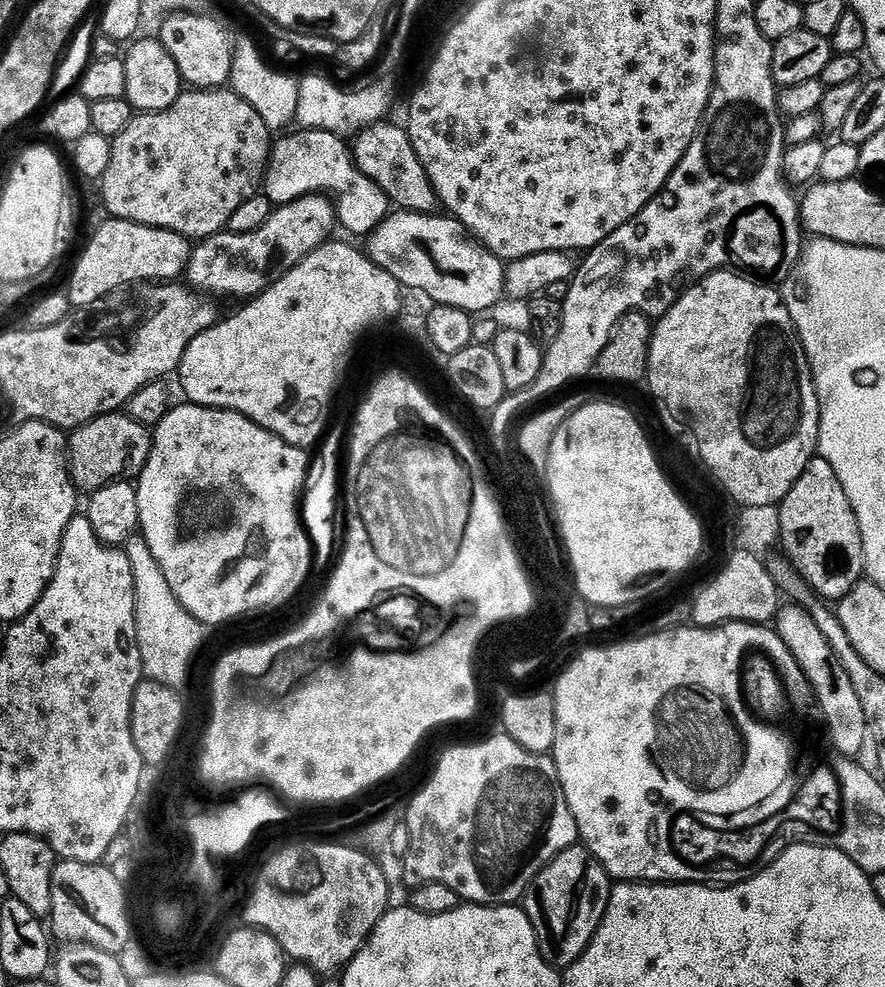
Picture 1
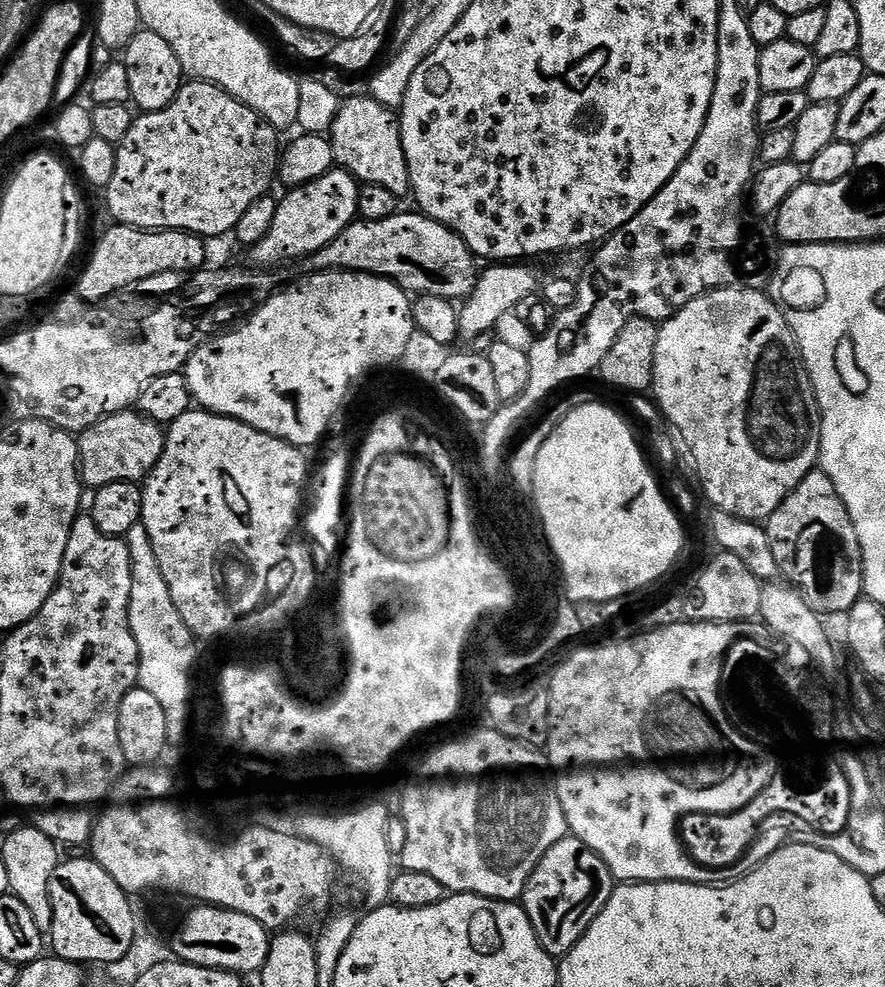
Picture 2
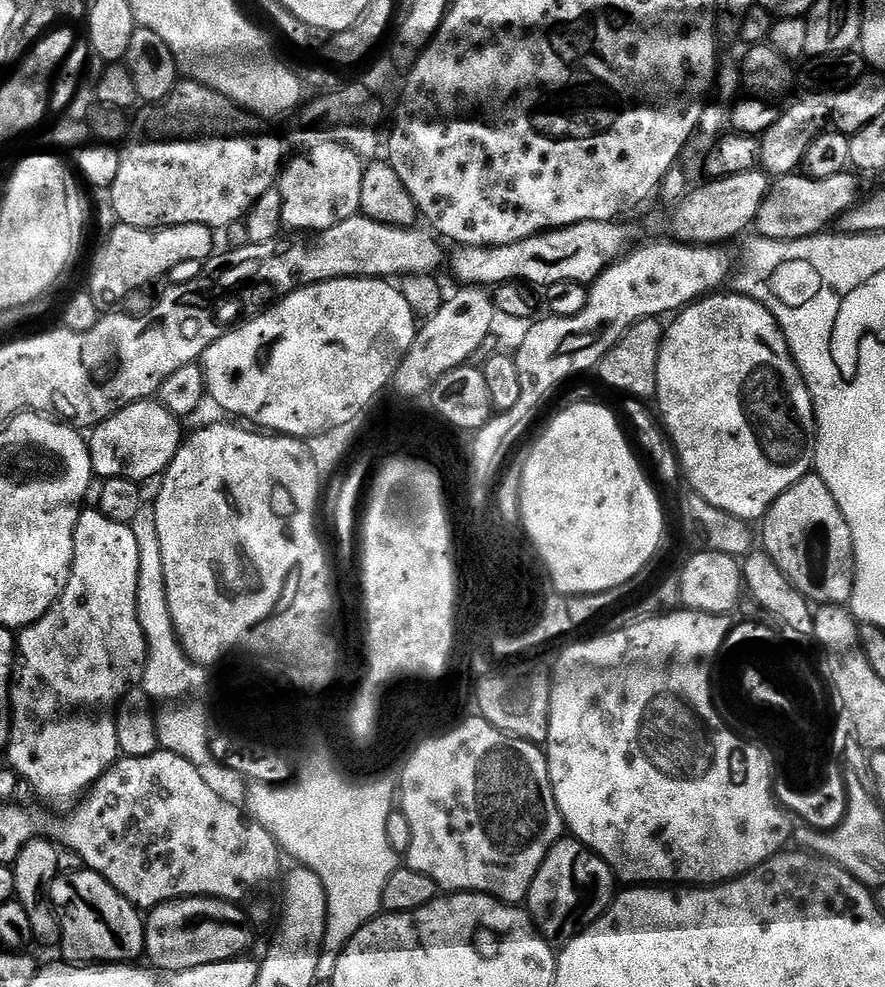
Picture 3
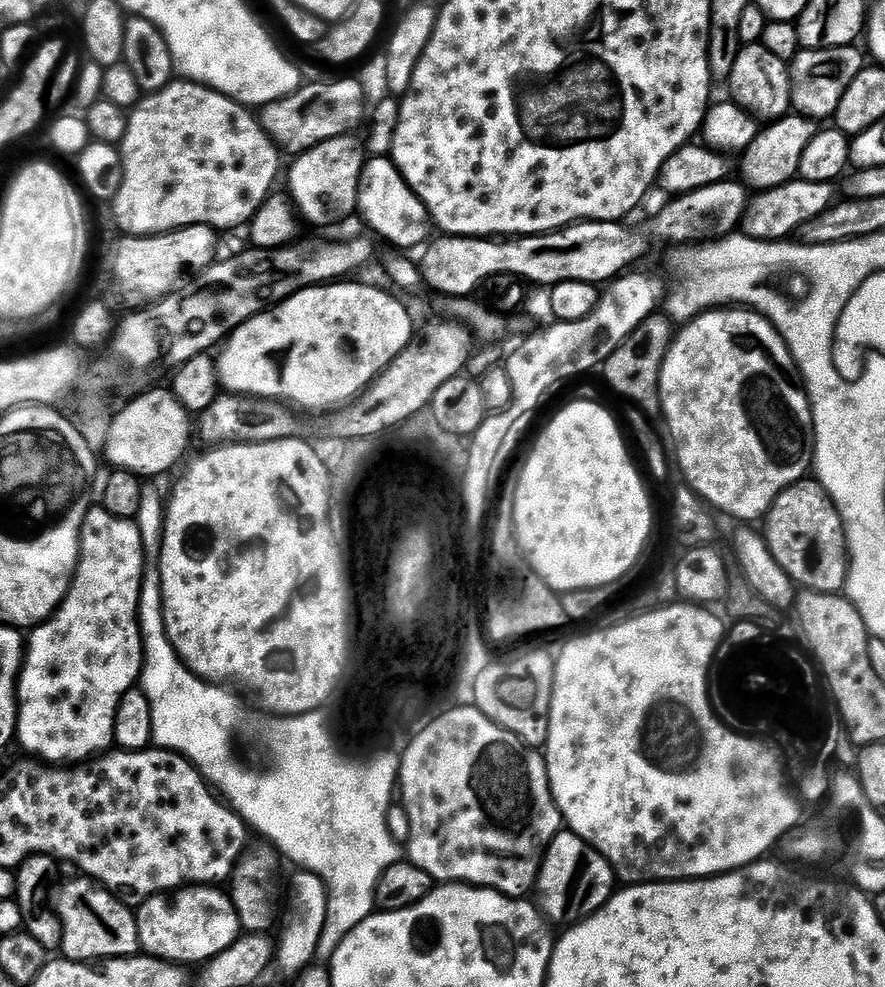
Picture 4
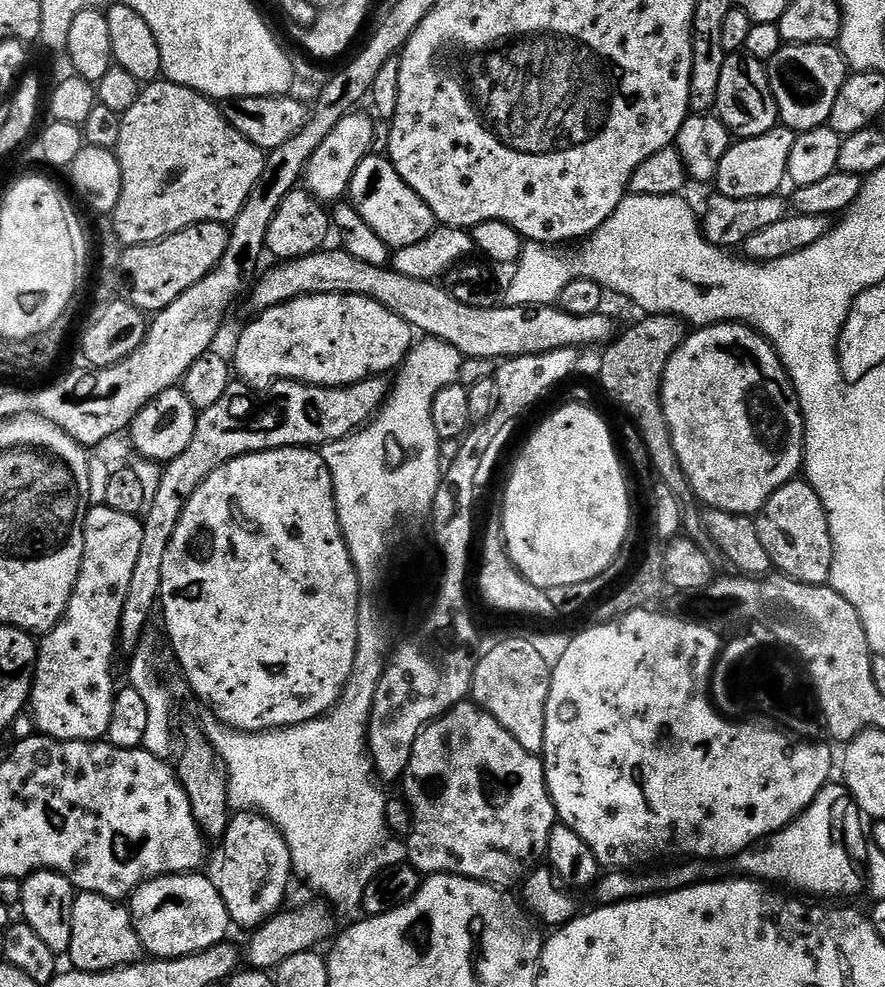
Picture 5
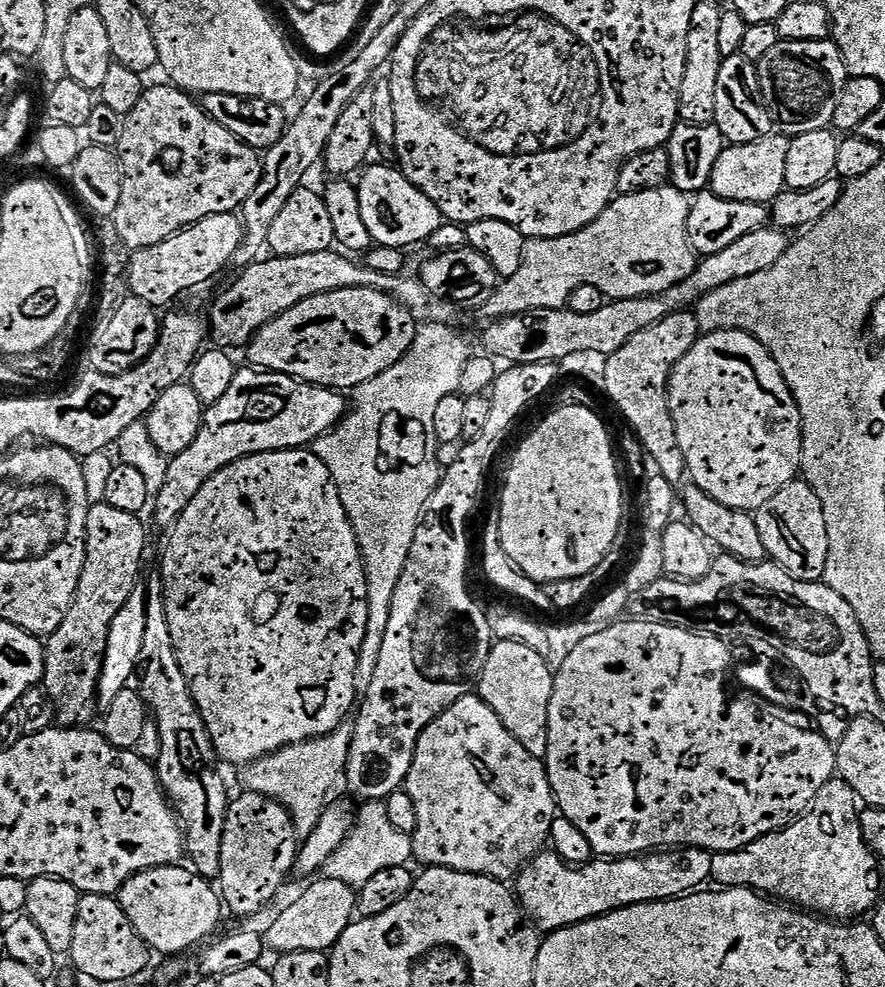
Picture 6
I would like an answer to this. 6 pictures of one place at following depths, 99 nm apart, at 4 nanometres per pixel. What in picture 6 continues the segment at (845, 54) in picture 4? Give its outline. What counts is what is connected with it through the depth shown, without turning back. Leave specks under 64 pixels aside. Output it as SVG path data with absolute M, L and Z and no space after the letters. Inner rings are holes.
M830 38L806 42L779 40L766 53L766 58L756 64L756 73L764 107L779 131L789 138L828 128L838 106L838 97L850 78L838 46Z

